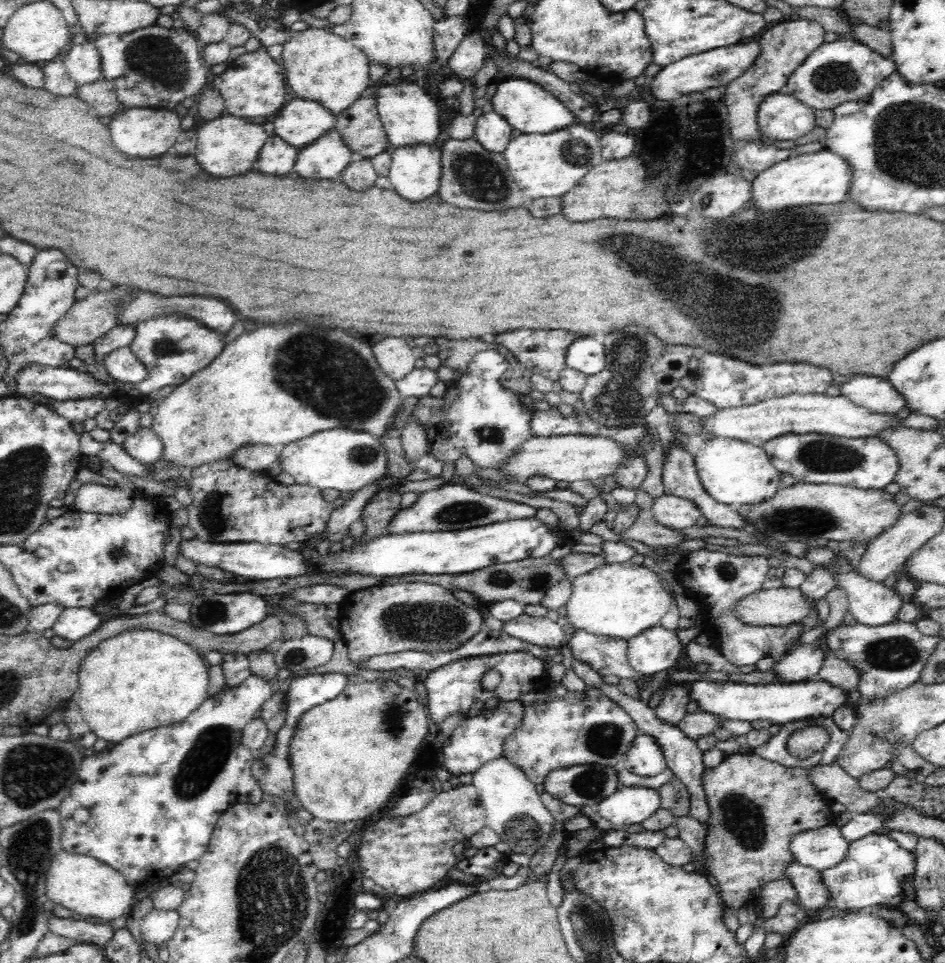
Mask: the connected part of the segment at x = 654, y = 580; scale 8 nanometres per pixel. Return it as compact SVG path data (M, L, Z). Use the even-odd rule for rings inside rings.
M650 563L604 564L588 574L572 578L573 590L566 604L566 619L578 630L596 636L611 636L629 641L643 630L660 623L673 596L662 586L658 569Z

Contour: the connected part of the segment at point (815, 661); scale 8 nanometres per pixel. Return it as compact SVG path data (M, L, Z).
M818 642L804 644L795 646L792 652L784 654L780 660L775 660L771 670L777 674L777 678L785 682L808 681L818 676L824 660L826 654L819 648Z

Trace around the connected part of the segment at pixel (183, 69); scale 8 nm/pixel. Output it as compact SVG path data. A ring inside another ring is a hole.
M152 25L128 34L100 35L92 41L101 57L101 75L105 81L113 84L117 100L122 109L128 108L174 108L178 102L186 98L198 96L208 86L209 66L202 59L201 45L196 34L182 27L166 28Z

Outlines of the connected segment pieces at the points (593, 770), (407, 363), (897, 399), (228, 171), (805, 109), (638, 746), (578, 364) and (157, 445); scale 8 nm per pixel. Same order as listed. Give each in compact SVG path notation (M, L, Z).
M581 764L553 770L543 782L545 792L572 806L596 807L619 790L617 768Z
M384 338L372 346L378 364L384 373L397 381L402 380L411 370L417 358L404 338Z
M849 376L847 381L840 383L841 394L844 395L850 402L856 403L858 406L863 406L869 411L876 413L890 414L906 414L908 409L905 406L904 397L892 386L892 383L886 378L877 376Z
M223 114L210 122L204 121L198 128L198 144L194 150L194 158L206 172L220 178L244 174L252 170L252 166L256 164L258 152L268 137L260 124L249 122L248 119L238 115Z
M785 91L766 96L757 107L757 125L768 140L796 140L816 126L815 111Z
M644 733L633 739L623 765L632 774L646 778L660 774L667 767L667 759L656 739Z
M600 336L576 338L566 352L566 366L590 376L597 375L607 365L607 354Z
M140 427L122 442L122 447L133 459L142 463L154 463L162 458L162 441L151 428Z

